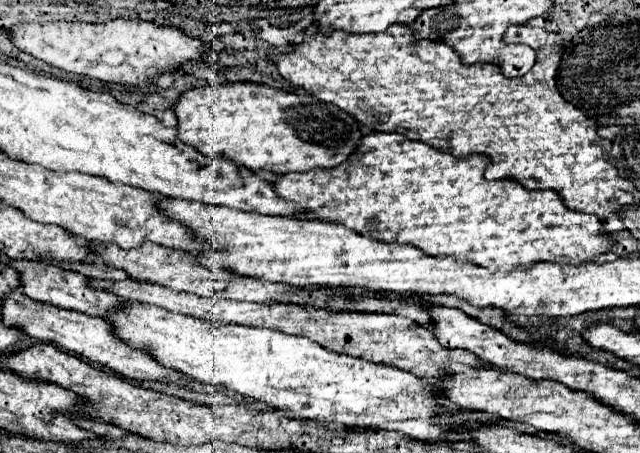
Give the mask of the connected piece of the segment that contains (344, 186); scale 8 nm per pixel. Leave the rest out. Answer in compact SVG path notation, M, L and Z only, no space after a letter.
M370 133L362 139L362 149L358 149L358 153L354 153L354 157L350 157L350 161L346 161L346 165L340 165L338 169L312 169L310 173L290 173L290 175L282 175L276 179L274 187L276 193L282 199L290 199L294 205L298 205L300 209L312 211L320 221L332 221L332 223L342 223L362 235L380 239L380 241L396 241L396 243L410 243L420 247L424 253L430 255L448 255L454 257L458 261L464 263L474 263L474 265L482 265L482 267L490 267L490 269L510 269L514 265L532 265L534 261L554 261L554 263L570 263L570 265L582 265L586 261L592 261L594 257L600 257L602 253L612 251L612 247L616 245L614 237L610 233L606 233L602 227L604 223L596 217L596 215L586 215L580 211L572 211L564 205L562 197L552 191L552 189L526 189L522 187L518 181L514 179L500 179L500 181L486 181L484 179L484 171L490 165L490 157L488 155L480 155L474 153L470 157L452 157L452 153L446 153L442 149L430 147L428 143L422 141L412 141L406 135L400 133Z

